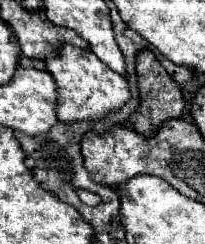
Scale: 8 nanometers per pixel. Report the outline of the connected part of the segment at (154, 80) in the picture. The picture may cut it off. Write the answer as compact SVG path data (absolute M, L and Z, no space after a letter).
M142 50L138 54L136 70L140 76L140 108L132 116L130 122L138 134L142 134L144 138L152 138L152 136L156 136L156 132L160 130L160 126L166 120L182 116L182 112L186 110L186 100L182 96L180 84L162 68L162 64L156 60L156 56L150 50Z

